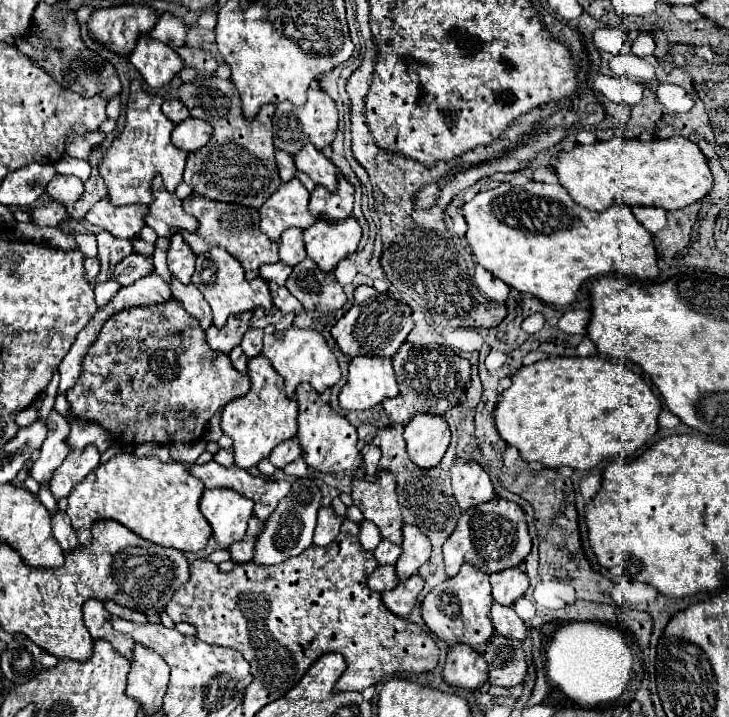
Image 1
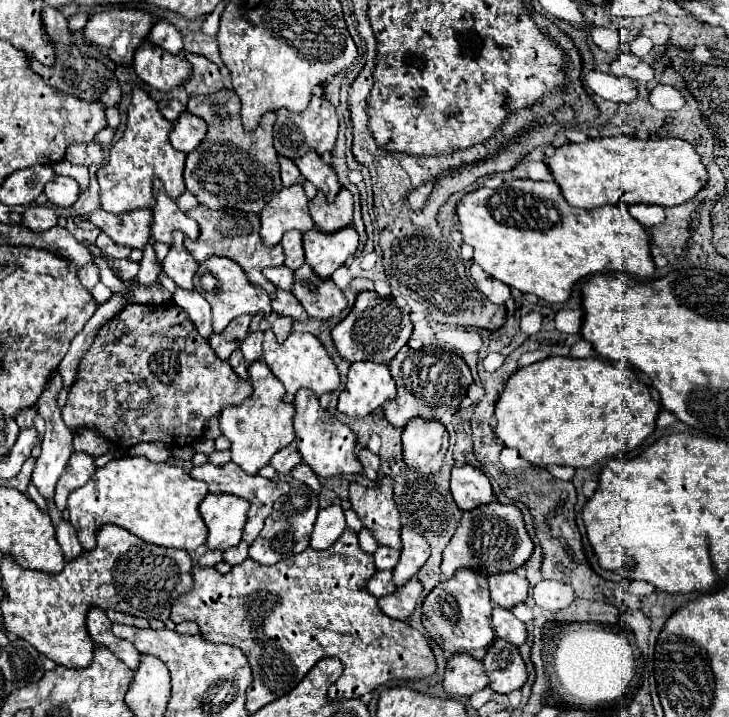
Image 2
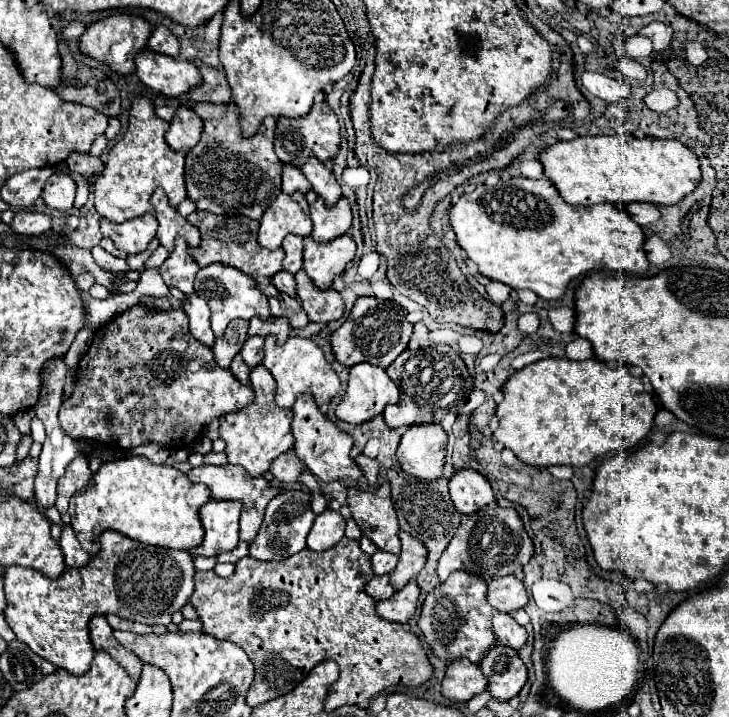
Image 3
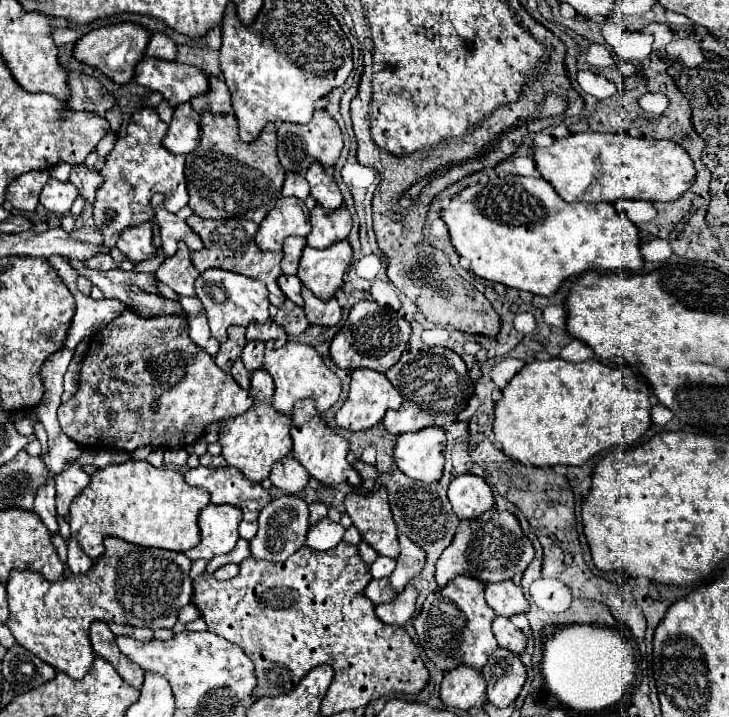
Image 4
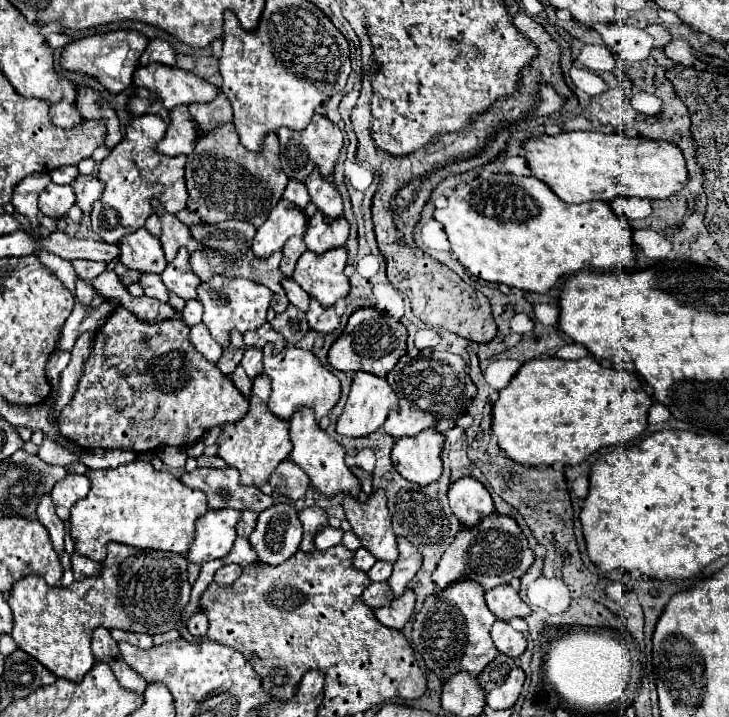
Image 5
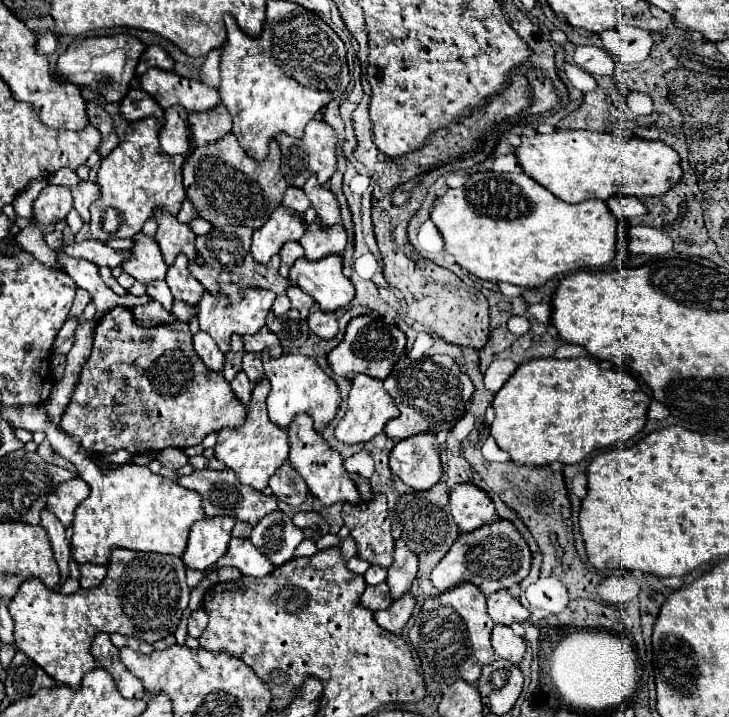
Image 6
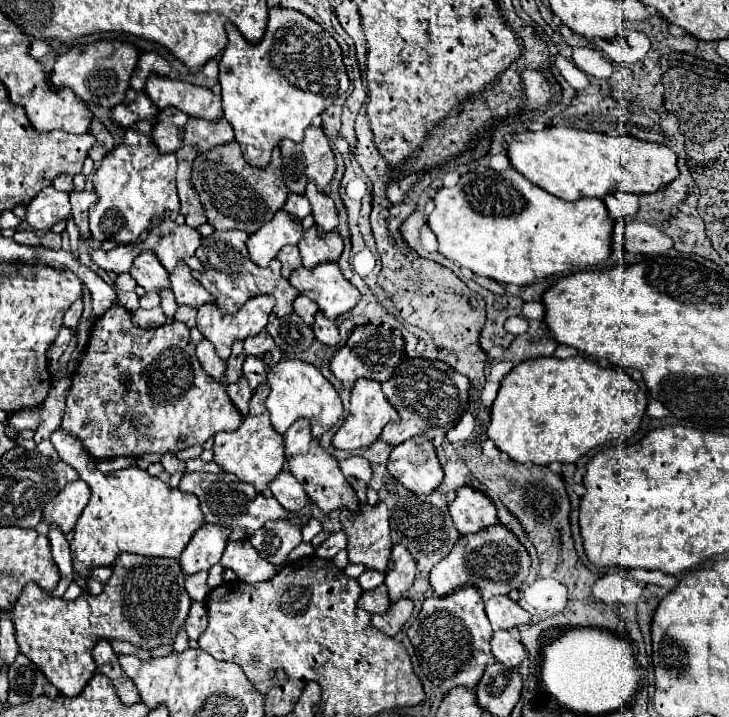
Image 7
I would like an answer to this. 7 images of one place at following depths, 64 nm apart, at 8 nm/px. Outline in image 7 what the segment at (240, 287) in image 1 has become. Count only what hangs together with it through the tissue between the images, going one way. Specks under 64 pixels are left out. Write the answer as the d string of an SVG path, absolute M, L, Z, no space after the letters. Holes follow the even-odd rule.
M252 296L252 300L246 300L240 312L224 316L218 304L212 302L204 304L204 308L198 308L196 326L204 338L212 340L218 356L226 360L230 356L230 346L236 338L244 340L248 336L260 334L266 328L272 308L274 296Z

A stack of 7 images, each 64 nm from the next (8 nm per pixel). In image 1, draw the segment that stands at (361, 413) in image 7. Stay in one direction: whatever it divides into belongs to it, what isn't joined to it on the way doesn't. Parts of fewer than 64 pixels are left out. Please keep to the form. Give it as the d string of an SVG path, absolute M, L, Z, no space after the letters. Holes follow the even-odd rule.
M358 356L350 362L348 382L340 392L340 408L368 410L384 398L398 396L392 358Z

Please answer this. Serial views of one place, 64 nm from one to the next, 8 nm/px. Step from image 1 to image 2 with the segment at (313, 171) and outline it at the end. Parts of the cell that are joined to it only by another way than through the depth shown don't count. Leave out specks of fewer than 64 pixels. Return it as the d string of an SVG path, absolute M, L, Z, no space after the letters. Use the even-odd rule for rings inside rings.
M316 152L304 154L300 160L296 160L296 166L300 168L302 176L310 180L318 190L326 194L328 200L334 200L336 194L340 192L340 182L330 164L326 164Z

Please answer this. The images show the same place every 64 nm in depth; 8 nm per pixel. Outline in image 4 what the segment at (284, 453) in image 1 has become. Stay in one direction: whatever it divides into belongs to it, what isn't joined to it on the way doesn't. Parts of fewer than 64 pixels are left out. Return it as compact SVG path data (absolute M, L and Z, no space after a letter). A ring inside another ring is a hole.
M284 456L272 466L270 480L274 486L284 488L290 494L300 494L300 490L308 484L310 476L294 456Z

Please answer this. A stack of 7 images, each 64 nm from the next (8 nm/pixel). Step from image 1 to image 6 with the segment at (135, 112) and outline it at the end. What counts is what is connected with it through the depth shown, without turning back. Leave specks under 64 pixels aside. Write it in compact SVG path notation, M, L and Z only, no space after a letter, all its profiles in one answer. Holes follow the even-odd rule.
M156 118L130 122L124 142L120 142L98 168L96 182L102 188L102 198L90 208L90 230L96 240L132 238L142 230L142 224L154 214L154 206L164 206L170 214L178 214L186 198L182 186L184 156L166 156L160 152L158 132L162 124Z

